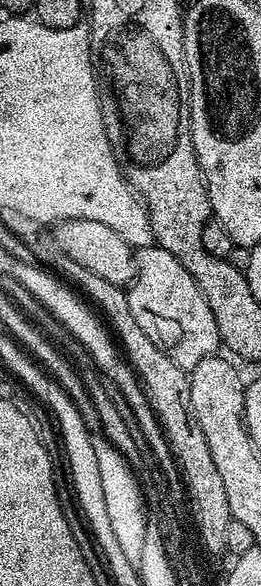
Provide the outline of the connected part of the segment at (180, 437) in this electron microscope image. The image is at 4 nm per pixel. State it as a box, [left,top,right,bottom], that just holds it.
[60,256,231,554]

